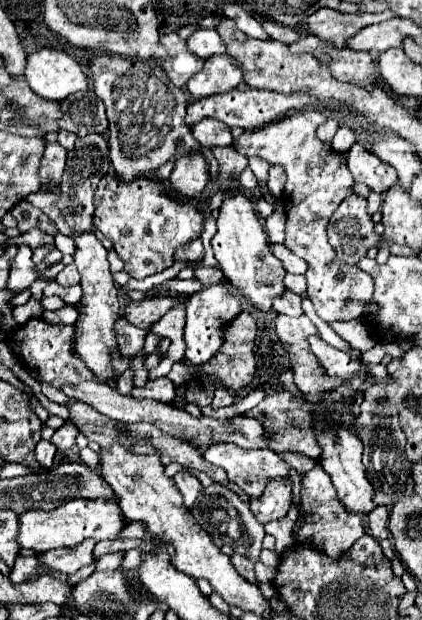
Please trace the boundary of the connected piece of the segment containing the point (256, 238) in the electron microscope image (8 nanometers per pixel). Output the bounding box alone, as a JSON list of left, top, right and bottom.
[211,193,285,311]

